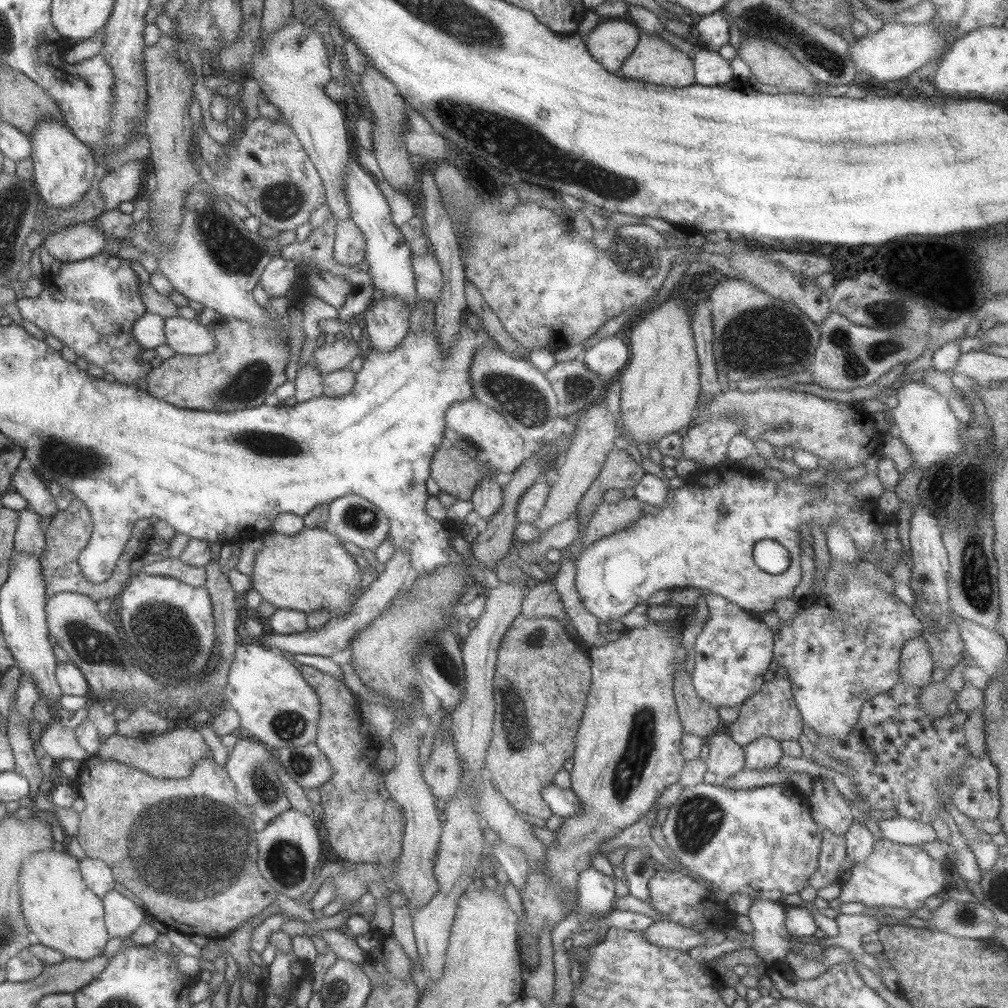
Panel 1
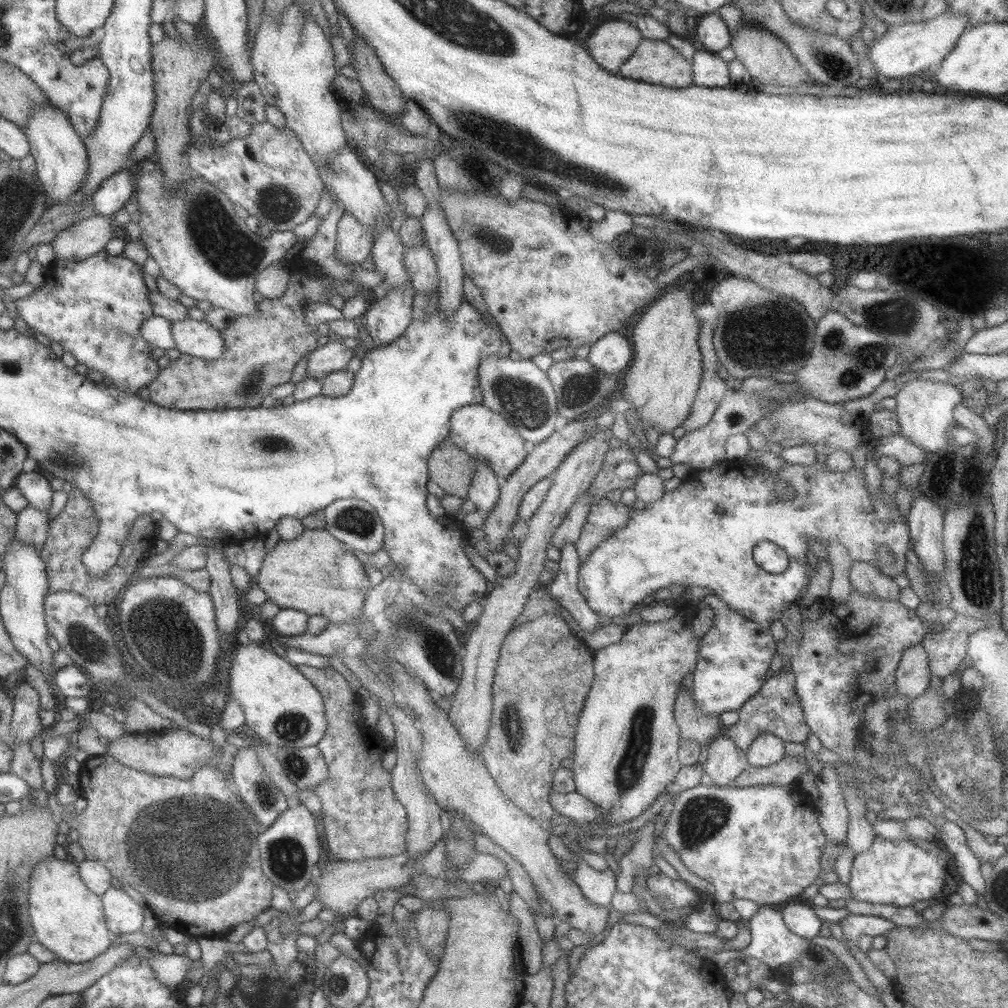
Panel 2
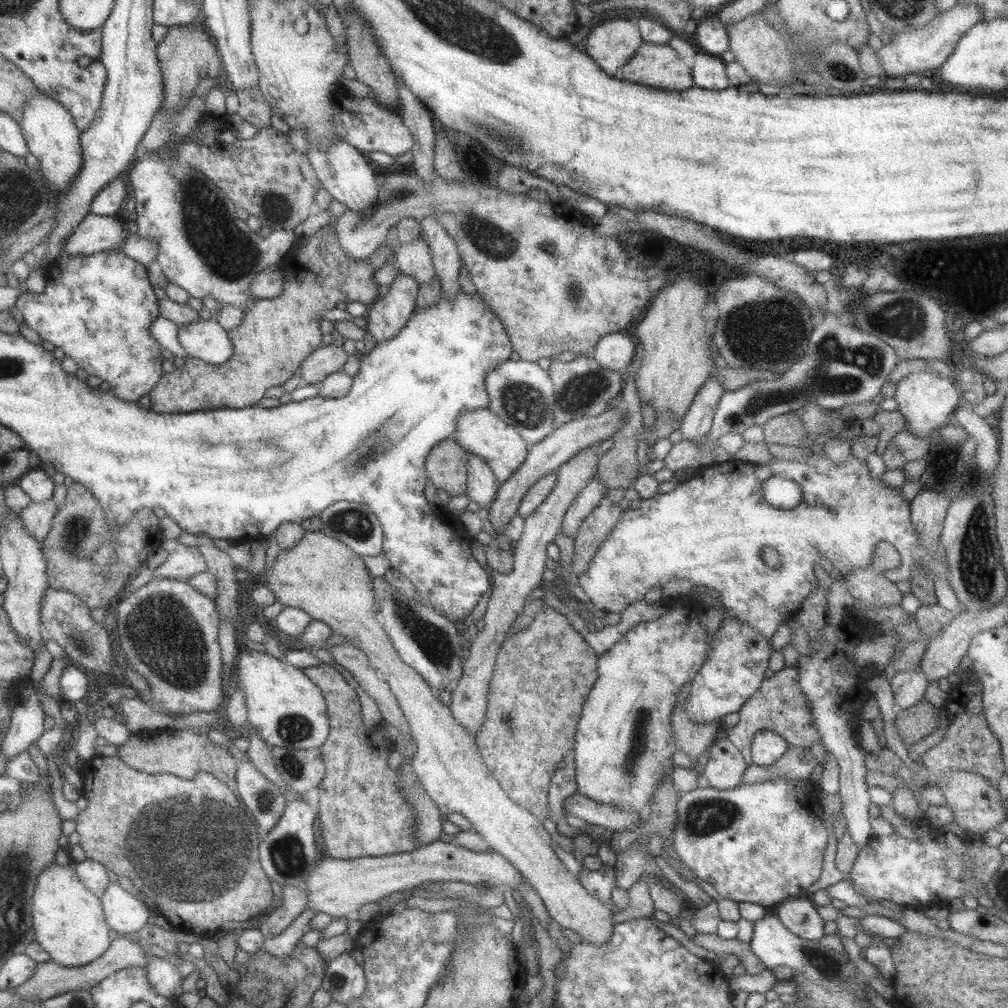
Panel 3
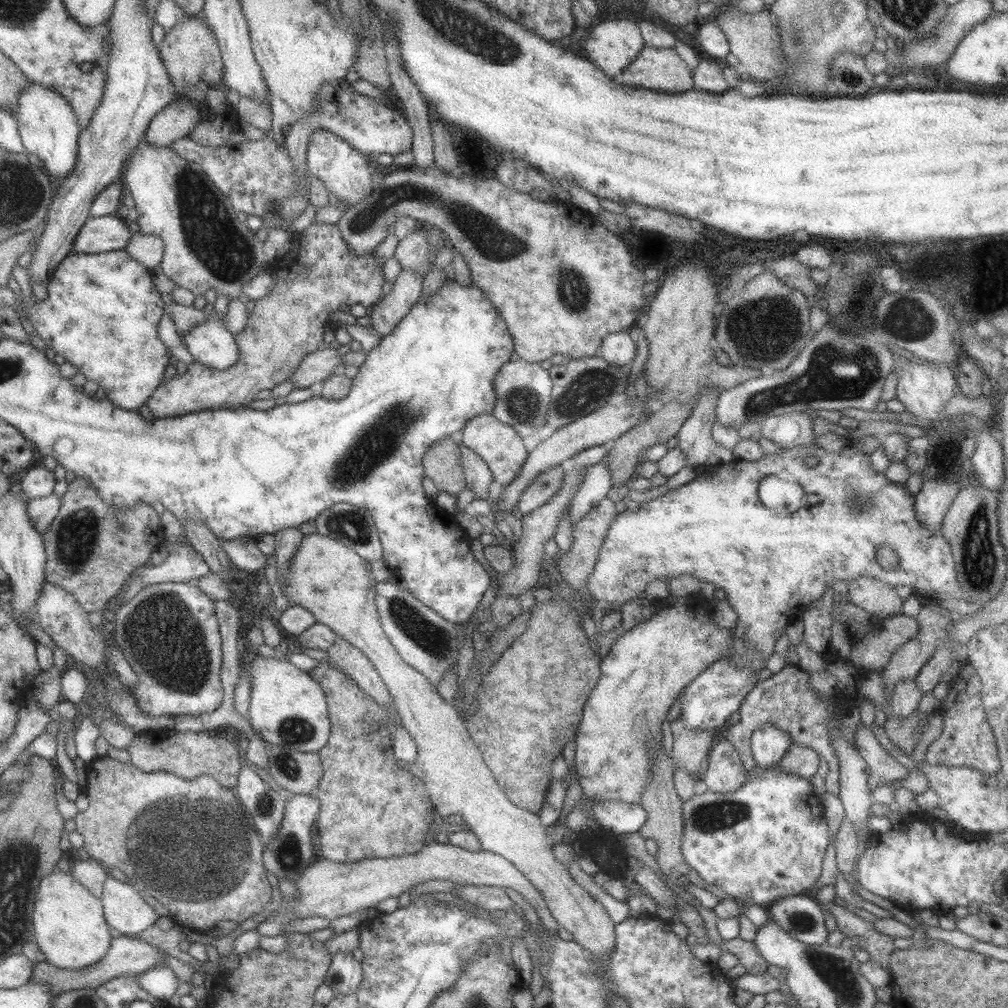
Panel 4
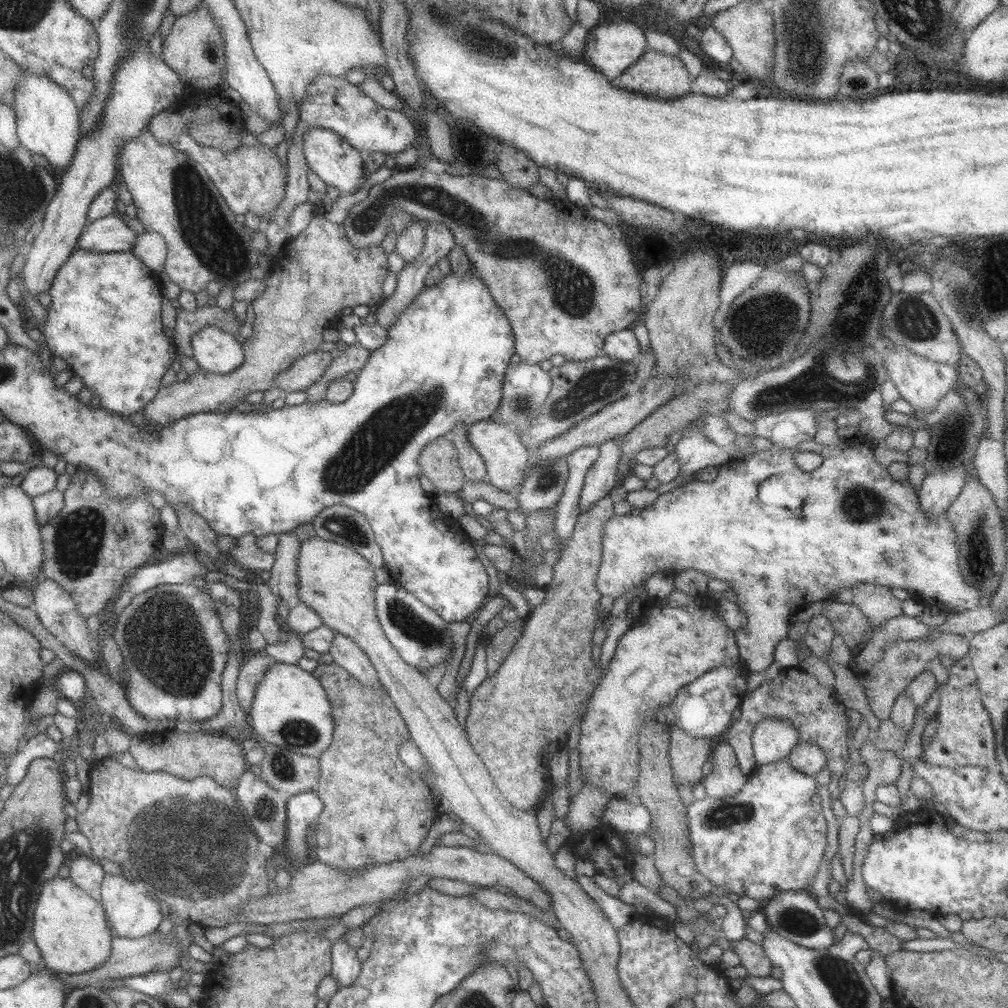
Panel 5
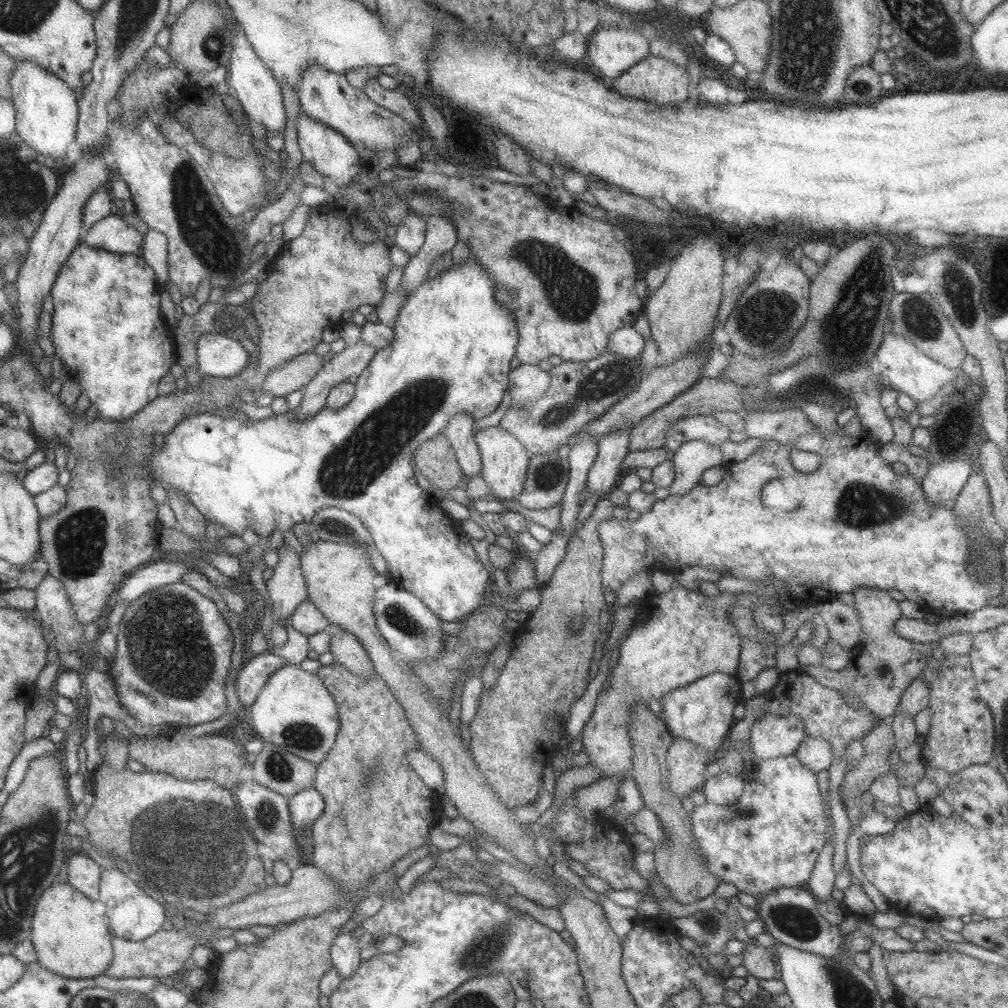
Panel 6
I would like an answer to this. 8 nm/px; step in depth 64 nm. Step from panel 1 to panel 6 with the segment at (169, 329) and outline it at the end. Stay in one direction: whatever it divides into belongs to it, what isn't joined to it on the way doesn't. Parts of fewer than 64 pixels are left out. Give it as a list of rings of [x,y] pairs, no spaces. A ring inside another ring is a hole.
[[[207,332],[195,342],[197,364],[203,375],[229,378],[245,368],[250,359],[238,341]]]

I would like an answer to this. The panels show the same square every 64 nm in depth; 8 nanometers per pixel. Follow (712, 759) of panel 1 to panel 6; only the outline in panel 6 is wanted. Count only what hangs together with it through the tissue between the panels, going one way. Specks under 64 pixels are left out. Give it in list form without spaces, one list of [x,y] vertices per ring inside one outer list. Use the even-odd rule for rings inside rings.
[[[725,772],[707,778],[701,789],[706,801],[718,804],[717,806],[732,803],[741,796],[744,790],[746,790],[744,780],[733,774],[725,774]]]

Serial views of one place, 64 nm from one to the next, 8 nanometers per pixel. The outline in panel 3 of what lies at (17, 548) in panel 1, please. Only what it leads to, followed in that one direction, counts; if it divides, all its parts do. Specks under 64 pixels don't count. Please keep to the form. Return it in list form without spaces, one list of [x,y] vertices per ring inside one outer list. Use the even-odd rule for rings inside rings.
[[[50,498],[45,502],[29,503],[18,510],[18,518],[24,525],[23,530],[41,543],[49,532],[51,519],[56,512],[57,506]]]

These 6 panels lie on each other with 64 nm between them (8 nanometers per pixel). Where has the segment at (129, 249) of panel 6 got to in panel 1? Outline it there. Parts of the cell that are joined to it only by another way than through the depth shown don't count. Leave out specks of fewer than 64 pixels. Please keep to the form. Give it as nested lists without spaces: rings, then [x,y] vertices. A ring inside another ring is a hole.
[[[92,220],[55,230],[46,236],[41,245],[55,260],[69,263],[99,254],[107,238],[92,224]]]

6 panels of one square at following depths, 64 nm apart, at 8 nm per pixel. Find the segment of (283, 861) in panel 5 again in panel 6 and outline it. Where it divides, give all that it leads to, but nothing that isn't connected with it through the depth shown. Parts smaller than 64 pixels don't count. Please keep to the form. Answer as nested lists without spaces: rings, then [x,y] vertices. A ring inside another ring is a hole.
[[[313,787],[297,792],[294,796],[287,798],[287,802],[289,815],[291,815],[293,837],[297,836],[299,829],[306,824],[317,820],[324,808],[321,795]]]

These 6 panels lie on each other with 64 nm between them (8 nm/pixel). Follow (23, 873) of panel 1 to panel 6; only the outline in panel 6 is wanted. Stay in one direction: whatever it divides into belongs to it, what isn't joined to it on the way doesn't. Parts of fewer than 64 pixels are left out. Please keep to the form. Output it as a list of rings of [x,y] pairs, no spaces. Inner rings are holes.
[[[54,882],[39,896],[32,914],[29,939],[43,968],[72,979],[103,975],[112,959],[112,937],[102,916],[95,912],[93,902],[69,884]]]

